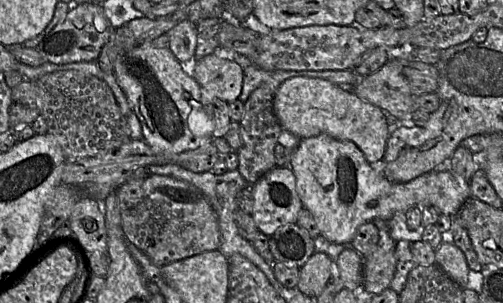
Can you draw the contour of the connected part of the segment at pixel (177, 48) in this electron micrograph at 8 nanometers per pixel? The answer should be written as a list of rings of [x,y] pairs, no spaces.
[[[183,20],[168,33],[169,48],[177,60],[191,67],[199,41],[197,26],[190,20]]]

